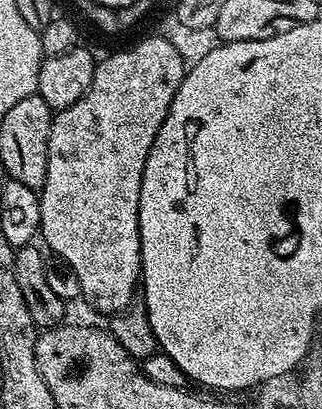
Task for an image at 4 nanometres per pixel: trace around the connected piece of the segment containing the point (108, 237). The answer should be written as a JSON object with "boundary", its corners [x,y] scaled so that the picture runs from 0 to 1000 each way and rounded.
{"boundary":[[[469,86],[385,125],[357,125],[348,134],[311,142],[295,159],[289,208],[239,247],[239,257],[214,257],[199,271],[180,274],[158,293],[152,325],[152,413],[140,433],[140,452],[121,467],[121,499],[127,501],[127,584],[146,592],[143,611],[161,626],[214,638],[227,648],[227,667],[239,667],[239,687],[252,687],[252,724],[273,731],[323,775],[342,775],[370,760],[385,760],[407,731],[422,729],[425,704],[438,692],[432,660],[438,658],[438,579],[432,577],[432,484],[438,482],[438,433],[450,423],[450,394],[463,384],[463,364],[475,364],[475,335],[488,335],[488,315],[500,315],[500,296],[525,276],[525,257],[537,257],[537,237],[562,208],[575,181],[568,134],[519,95],[494,86]]]}

